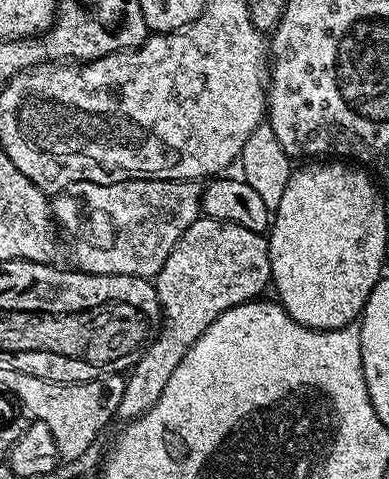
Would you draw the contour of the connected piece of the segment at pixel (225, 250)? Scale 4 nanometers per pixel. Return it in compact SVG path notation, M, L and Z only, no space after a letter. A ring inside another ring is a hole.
M200 216L179 236L175 248L171 248L171 256L163 264L163 268L156 276L157 299L161 305L161 331L157 333L157 339L139 356L139 360L128 371L123 388L123 400L119 400L117 418L132 420L152 408L163 396L163 388L167 388L167 380L171 380L175 368L179 368L179 360L187 356L191 344L207 332L207 328L223 312L235 308L244 302L251 302L262 297L261 294L270 285L273 273L271 272L271 260L269 259L269 240L265 234L251 232L251 228L243 228L239 224L231 224L223 220Z

